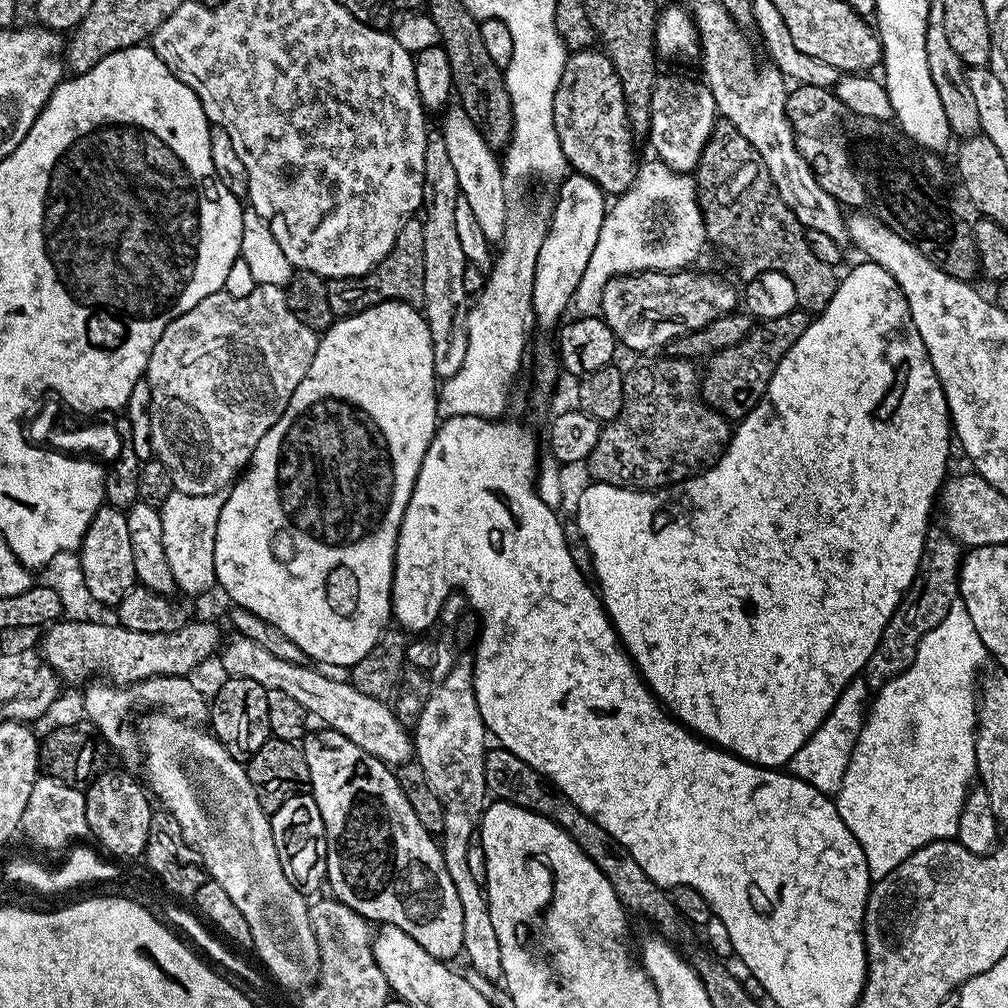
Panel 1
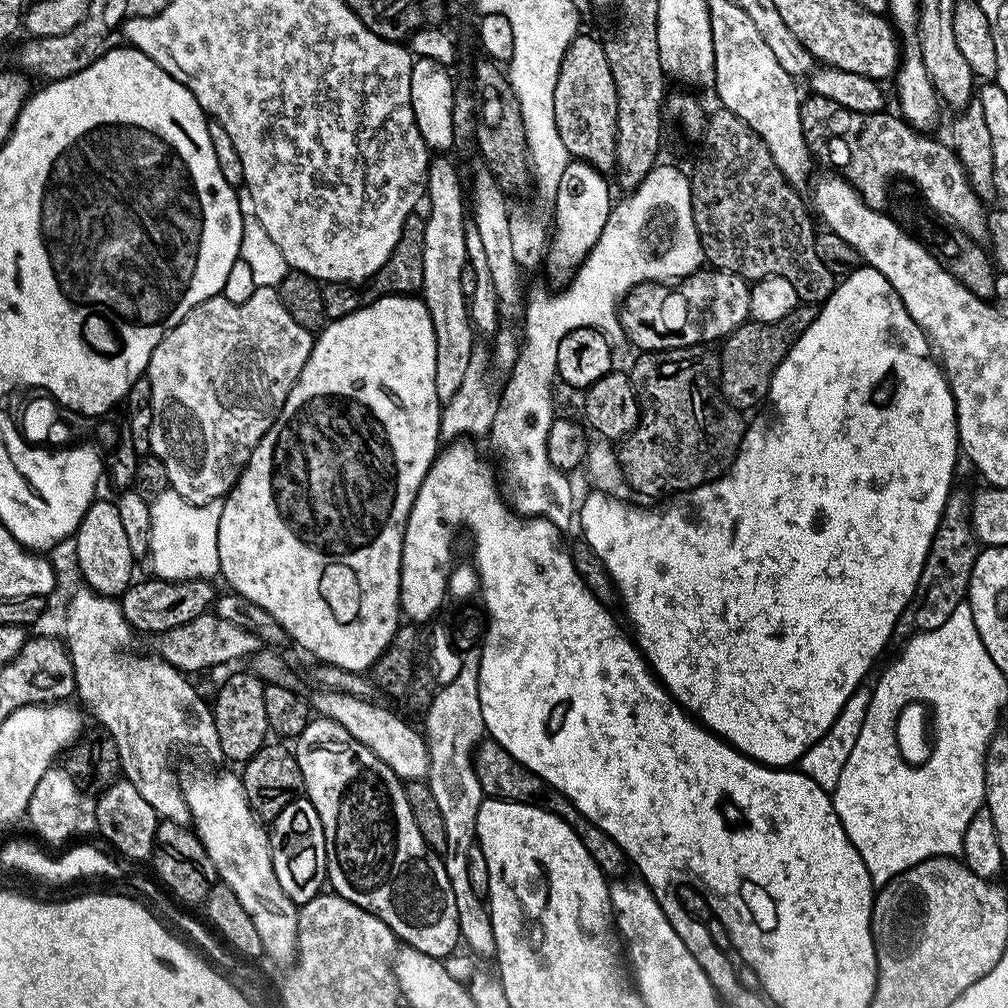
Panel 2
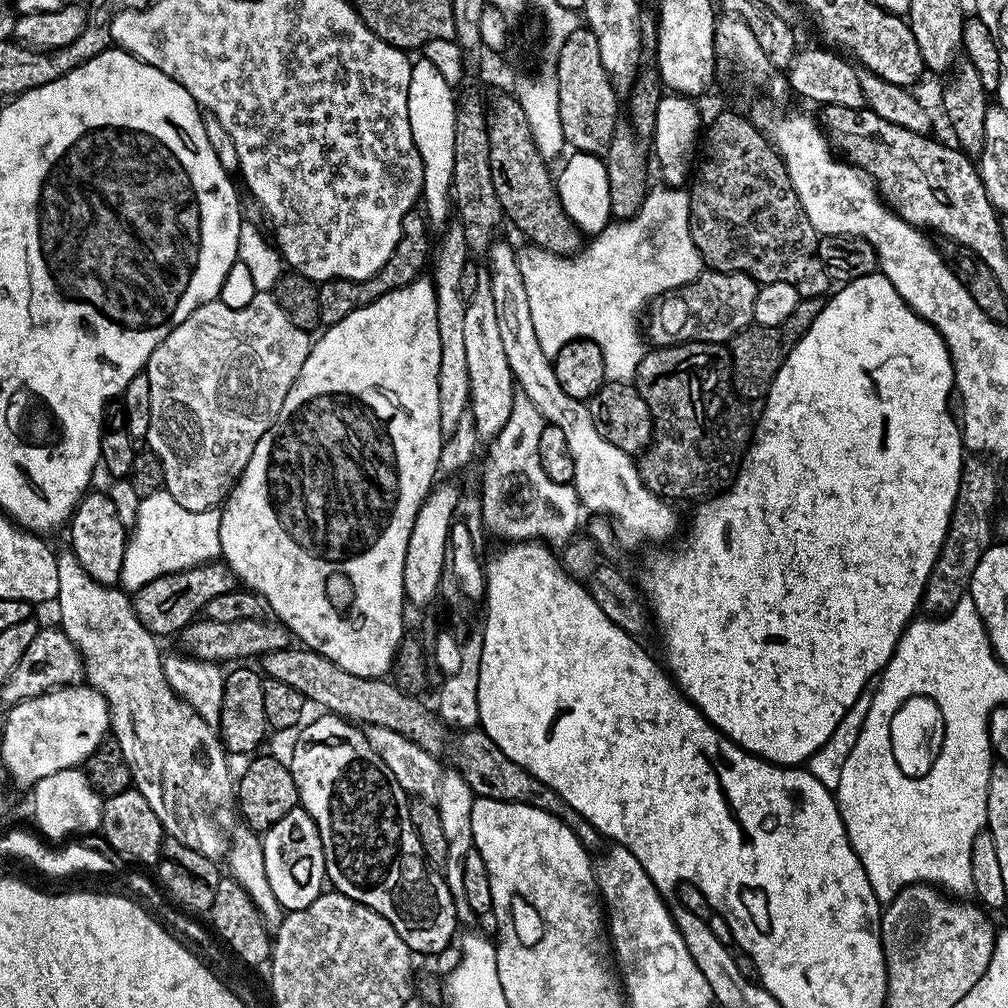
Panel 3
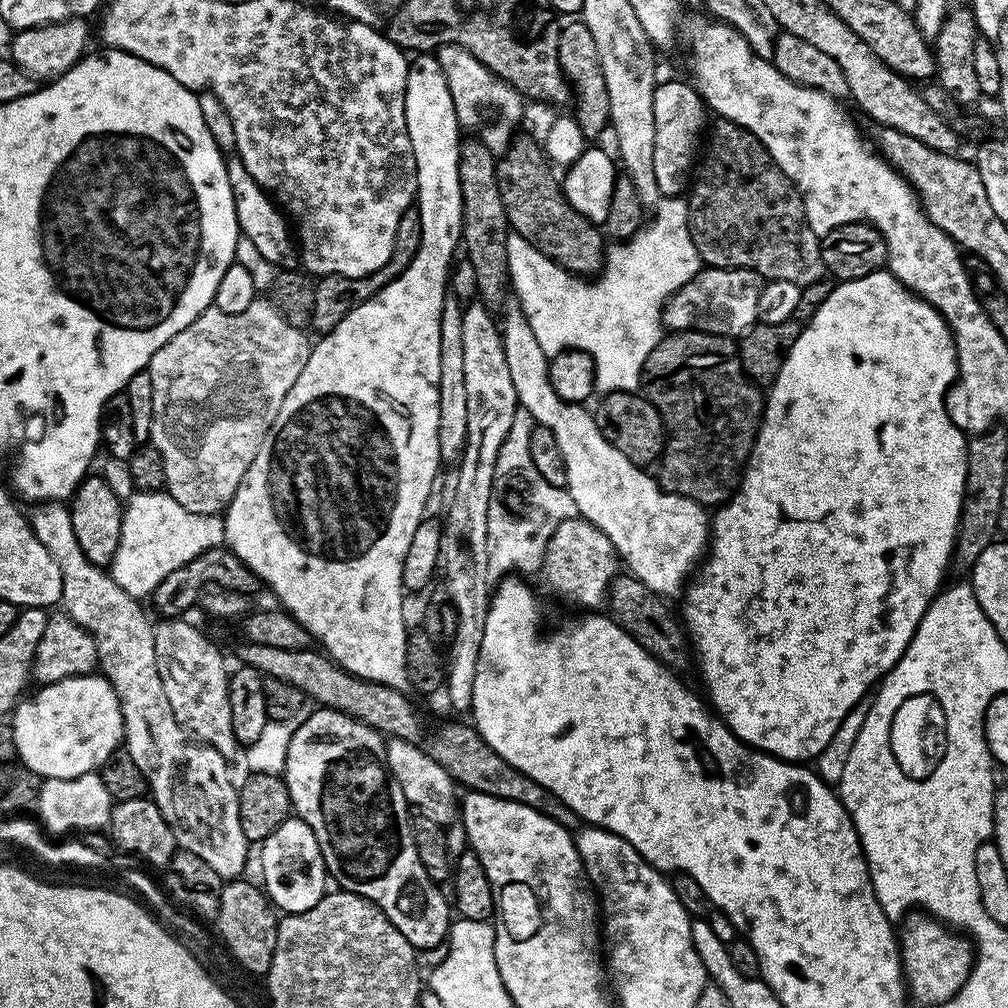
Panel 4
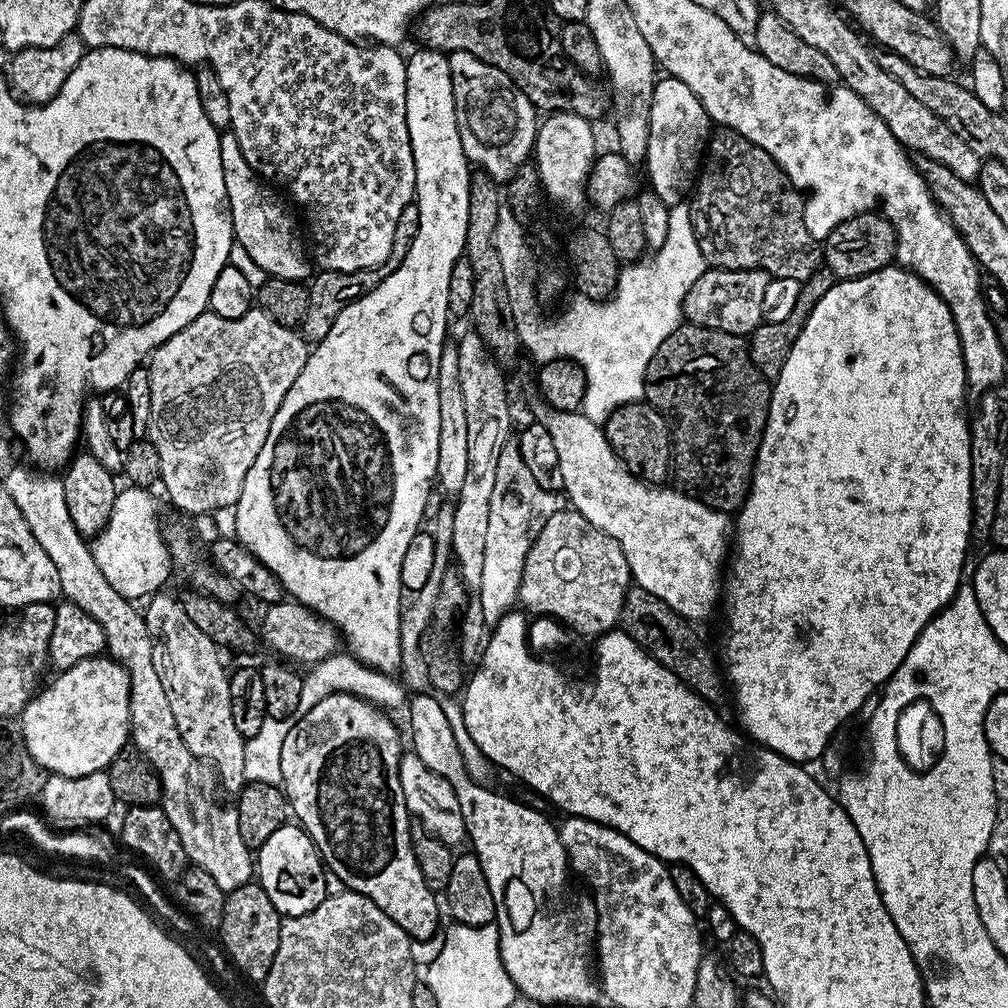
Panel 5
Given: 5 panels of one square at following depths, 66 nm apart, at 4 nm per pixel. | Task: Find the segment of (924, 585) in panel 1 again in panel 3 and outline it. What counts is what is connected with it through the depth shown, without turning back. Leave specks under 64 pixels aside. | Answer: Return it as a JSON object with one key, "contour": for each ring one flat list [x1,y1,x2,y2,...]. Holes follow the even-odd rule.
{"contour":[[972,454,965,459,960,471,960,485,948,533,942,542,940,553,924,587,922,604,925,609,928,607,932,611,929,613,947,614,951,612,956,603,969,591,974,566,982,562,982,554,986,554,986,550,994,543,996,499,1000,496,1000,476,996,473,995,466,997,467,991,459,980,454]]}

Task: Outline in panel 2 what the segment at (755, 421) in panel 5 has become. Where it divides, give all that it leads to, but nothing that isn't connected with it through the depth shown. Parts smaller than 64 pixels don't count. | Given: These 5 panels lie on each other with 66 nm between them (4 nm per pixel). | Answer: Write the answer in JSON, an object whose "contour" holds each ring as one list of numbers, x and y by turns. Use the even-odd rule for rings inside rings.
{"contour":[[693,346,668,348,665,352,640,352,633,362,630,377,640,407,640,419,636,428,619,441,616,452,624,483,633,493,663,497,665,494,688,492,716,479,730,466,736,468,735,459,744,456,744,440,748,440,744,434,746,420,720,394,713,376,714,370,719,369,720,357,712,350,708,346]]}

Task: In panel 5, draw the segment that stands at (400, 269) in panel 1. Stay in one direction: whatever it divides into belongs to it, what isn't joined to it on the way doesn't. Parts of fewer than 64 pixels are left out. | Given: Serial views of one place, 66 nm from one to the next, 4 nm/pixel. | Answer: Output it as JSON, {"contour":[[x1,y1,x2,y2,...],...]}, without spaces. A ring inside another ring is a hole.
{"contour":[[415,202,408,204,406,210,402,210,402,214,398,218,398,226,394,226,394,242,386,262,382,262,377,268,363,268,357,272,320,270,317,271,317,276,315,273,311,277,310,283,307,285,309,306,298,327,300,335,308,341,309,345,320,344,322,338,326,338,326,334,330,334,330,326,334,326,338,314,347,304,354,303,370,290,374,290,374,286,378,286,387,276,394,274,394,270,398,270,398,266,402,266,402,258,406,258,406,250,410,250,410,242,414,242,414,234,418,234,418,206]]}

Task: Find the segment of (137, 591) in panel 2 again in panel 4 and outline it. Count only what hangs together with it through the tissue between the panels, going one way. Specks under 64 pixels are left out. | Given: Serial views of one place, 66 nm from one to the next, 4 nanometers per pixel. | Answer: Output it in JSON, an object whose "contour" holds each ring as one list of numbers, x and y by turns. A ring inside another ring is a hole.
{"contour":[[221,546,206,550,198,558,186,562,186,566,178,566,178,570,166,574,166,578,162,578,162,582,158,582,158,586,152,591,150,603,161,612,161,617,183,617,188,614,184,612,197,607,200,597,211,588,234,590,251,597,252,592,261,591,262,585,260,579,227,546]]}

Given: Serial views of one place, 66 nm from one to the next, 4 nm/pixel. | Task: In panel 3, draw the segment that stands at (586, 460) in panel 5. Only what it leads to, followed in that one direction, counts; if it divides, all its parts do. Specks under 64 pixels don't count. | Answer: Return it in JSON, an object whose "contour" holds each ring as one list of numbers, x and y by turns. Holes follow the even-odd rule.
{"contour":[[502,238,491,244,486,253,486,267,489,272,491,295,495,303,495,317,498,318,499,335,502,337,503,351,519,391,534,402,544,415,547,423,558,426,566,438,566,446,570,450,570,458,574,458,574,485,577,497,585,509,588,508,592,514,599,514,607,518,614,525,614,532,628,544,640,544,644,539,648,540,668,540,676,532,676,512,669,501,655,496,647,488,640,477,640,469,637,461,631,455,623,452,611,442,606,442,601,434,598,434,594,427,590,410,585,401,578,398,570,398,562,386,558,386,558,378,552,369,552,360,546,354,542,354,542,346,538,342,538,333,534,330,534,318,530,318,530,298,526,295,526,282,522,282,522,270,518,270,516,261,517,249,511,248]]}

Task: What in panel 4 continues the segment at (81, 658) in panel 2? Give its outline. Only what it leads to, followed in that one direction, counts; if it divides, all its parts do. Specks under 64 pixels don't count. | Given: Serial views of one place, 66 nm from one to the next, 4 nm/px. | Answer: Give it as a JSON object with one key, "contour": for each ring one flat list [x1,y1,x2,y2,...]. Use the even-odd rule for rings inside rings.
{"contour":[[45,502,33,507,30,512,30,523,38,542,46,546,50,558,58,562,58,570,62,570,62,601,63,611,69,618,78,622,94,638,98,650,98,668,106,679,112,683,118,694,118,702,124,719,123,747,134,758,134,766,142,770,148,783,151,800,158,806,162,818,170,826,177,845,190,854,198,854,227,882,245,875,244,867,248,864,248,848,250,842,246,834,242,834,240,821,240,793,237,785,232,785,232,776,228,773,229,761,214,748,190,738,183,725,176,720,174,710,162,688,162,678,158,674,155,661,155,634,153,621,148,621,144,608,137,597,126,594,118,582,101,565,90,562,86,554,82,554,82,546,78,546,78,538,74,538,74,526,70,522,70,511,63,503]]}

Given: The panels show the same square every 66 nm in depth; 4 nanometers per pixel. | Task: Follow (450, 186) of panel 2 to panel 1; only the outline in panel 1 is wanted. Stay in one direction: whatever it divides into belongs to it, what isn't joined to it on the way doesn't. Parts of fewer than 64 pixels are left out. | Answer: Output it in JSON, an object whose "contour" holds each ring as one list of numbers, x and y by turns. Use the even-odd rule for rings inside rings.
{"contour":[[440,130,429,131,422,205,422,258,426,261,422,311,428,321,430,342,434,346,434,370,441,381,450,379,461,369,467,350,470,296,468,298,468,284,464,281,464,275,470,272,470,265,466,254,462,254,462,245,454,222,454,210,458,206,459,197,458,173,450,163,444,133]]}

